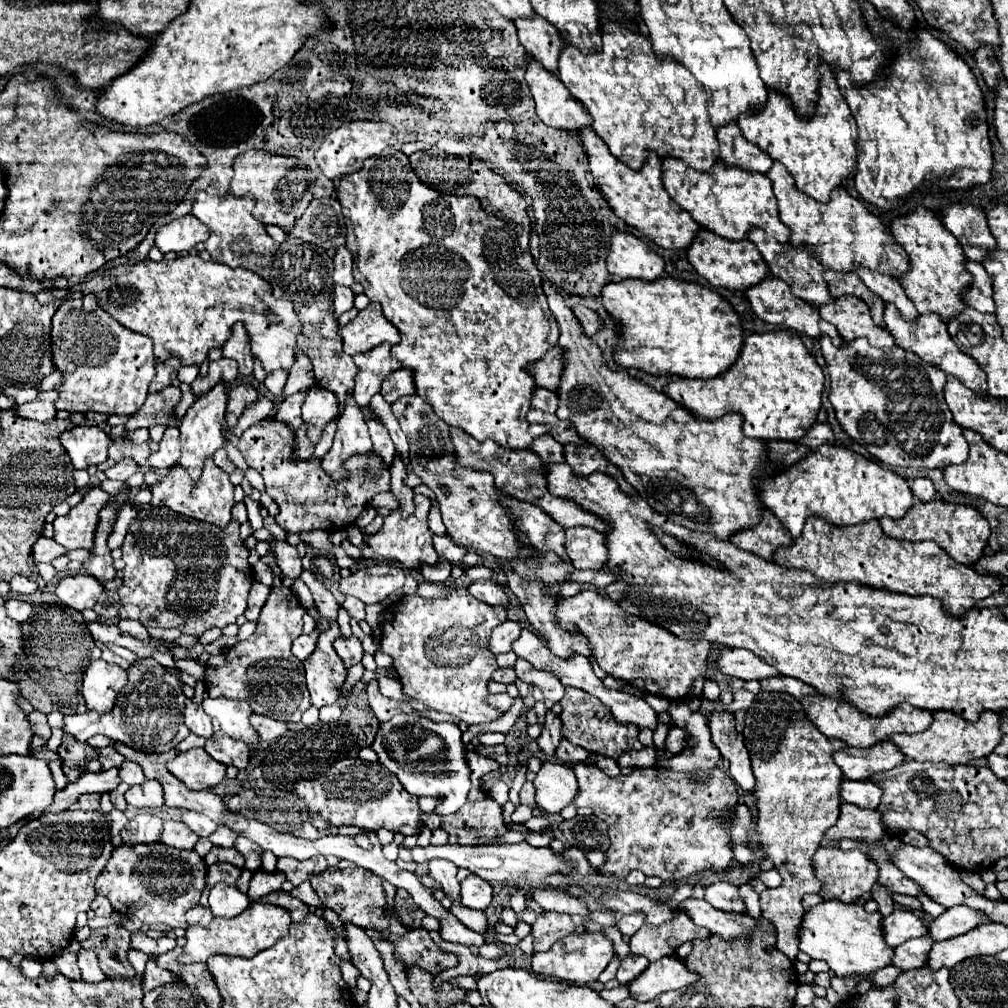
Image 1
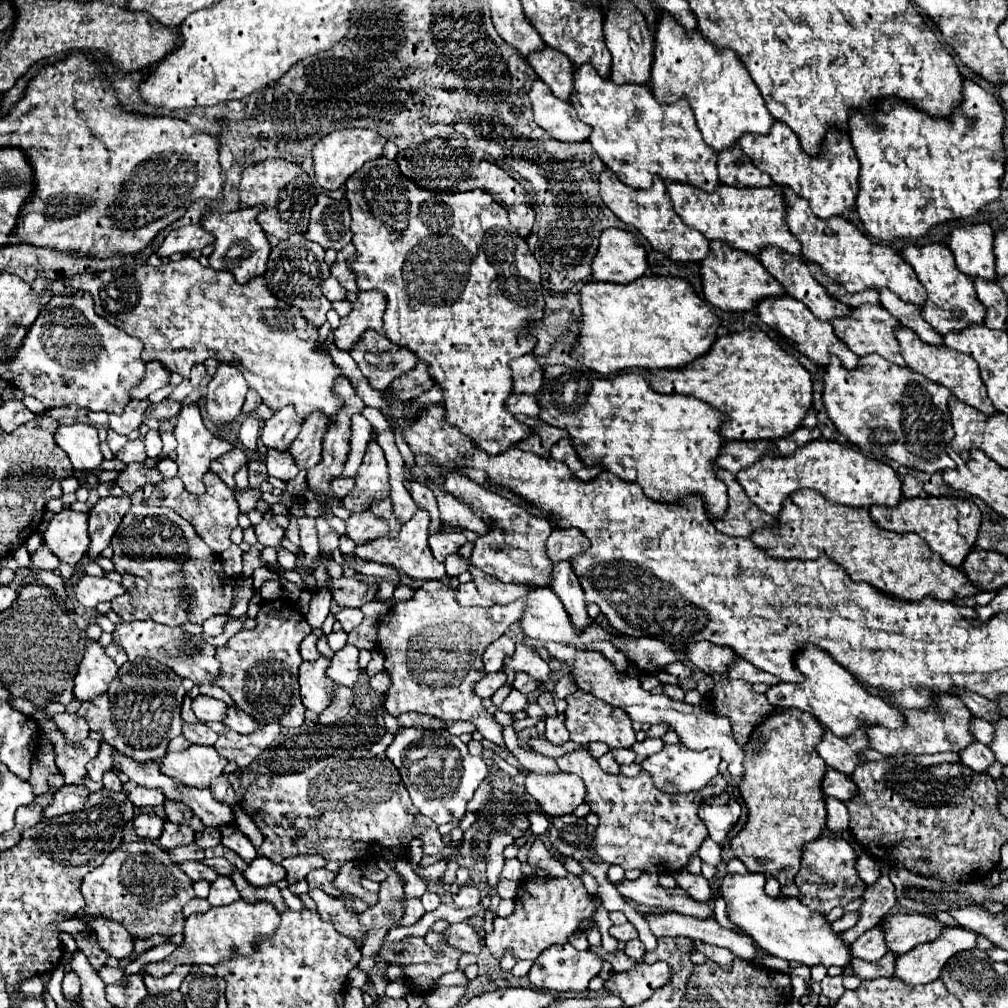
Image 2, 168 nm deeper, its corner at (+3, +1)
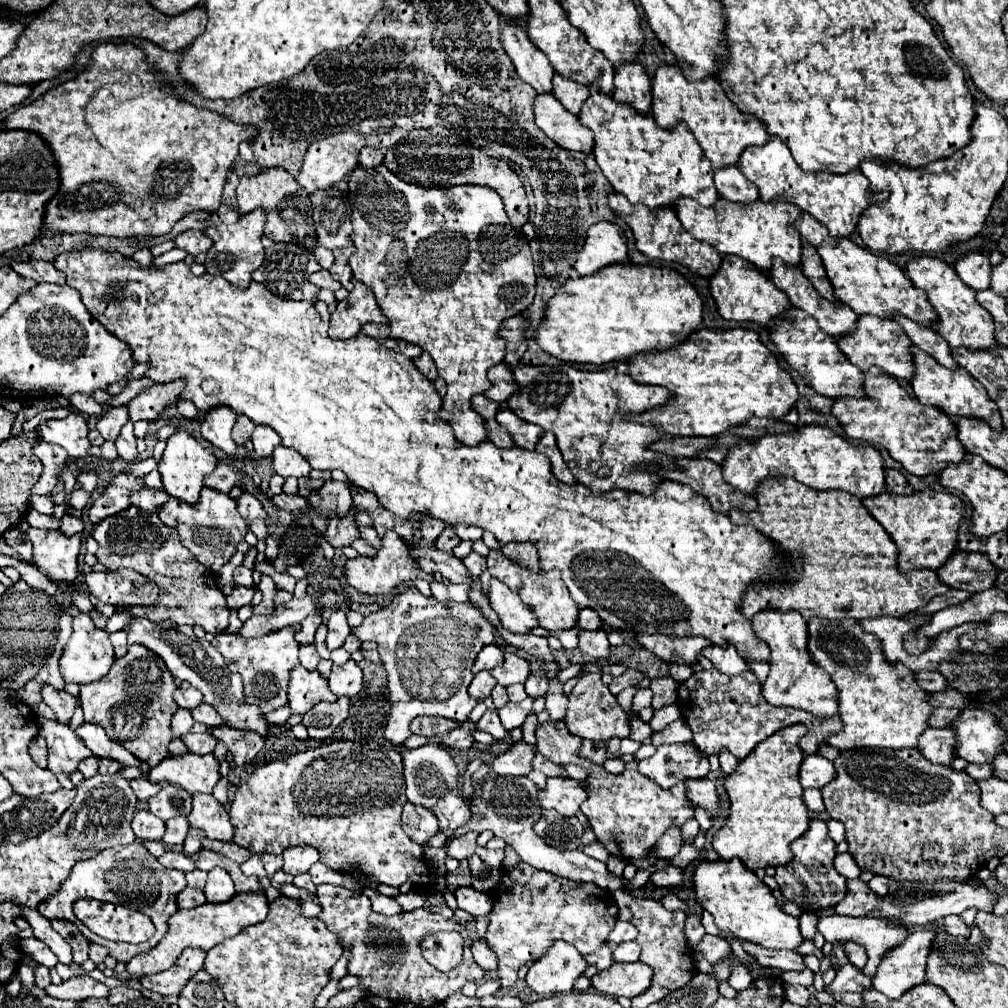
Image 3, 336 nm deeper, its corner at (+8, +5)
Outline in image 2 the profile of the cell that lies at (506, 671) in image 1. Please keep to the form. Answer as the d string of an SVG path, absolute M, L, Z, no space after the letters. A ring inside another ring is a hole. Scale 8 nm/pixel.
M500 670L500 672L492 672L492 674L486 674L478 684L476 684L476 694L480 698L490 698L500 686L504 686L506 682L506 674Z

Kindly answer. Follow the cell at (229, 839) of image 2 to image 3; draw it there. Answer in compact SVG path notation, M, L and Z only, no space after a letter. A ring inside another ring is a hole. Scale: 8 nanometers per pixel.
M193 794L193 810L187 816L189 824L205 830L207 838L231 842L235 828L229 822L229 814L223 804L219 804L211 794Z

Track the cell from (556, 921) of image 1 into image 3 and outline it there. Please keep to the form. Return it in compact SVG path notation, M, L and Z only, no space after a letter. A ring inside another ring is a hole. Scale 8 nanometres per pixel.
M525 862L503 868L499 886L493 892L491 924L485 932L487 946L499 960L497 974L501 978L501 988L505 990L513 986L517 980L517 970L525 962L535 962L539 956L543 956L553 940L565 940L581 954L597 950L611 932L615 916L617 906L613 896L599 890L599 886L583 882L577 886L567 886L563 878L545 870L535 870Z

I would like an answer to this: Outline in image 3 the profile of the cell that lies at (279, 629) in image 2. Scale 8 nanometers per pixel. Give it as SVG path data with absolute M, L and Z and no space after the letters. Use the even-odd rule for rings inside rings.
M293 626L273 630L273 632L267 632L257 638L243 638L239 634L223 632L223 634L217 634L211 644L225 656L229 670L241 674L247 704L259 706L261 714L269 714L269 712L289 704L289 698L287 698L289 672L293 666L299 664L299 658L297 658L299 644L295 640Z

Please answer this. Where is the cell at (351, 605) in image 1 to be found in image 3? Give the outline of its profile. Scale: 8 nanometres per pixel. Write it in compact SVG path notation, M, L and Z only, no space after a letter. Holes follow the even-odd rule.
M333 610L331 612L331 616L329 616L329 622L327 622L327 628L329 628L329 632L327 632L327 648L329 650L333 650L333 648L339 648L343 642L345 642L345 638L351 634L351 626L347 624L347 614L343 612L343 610Z

